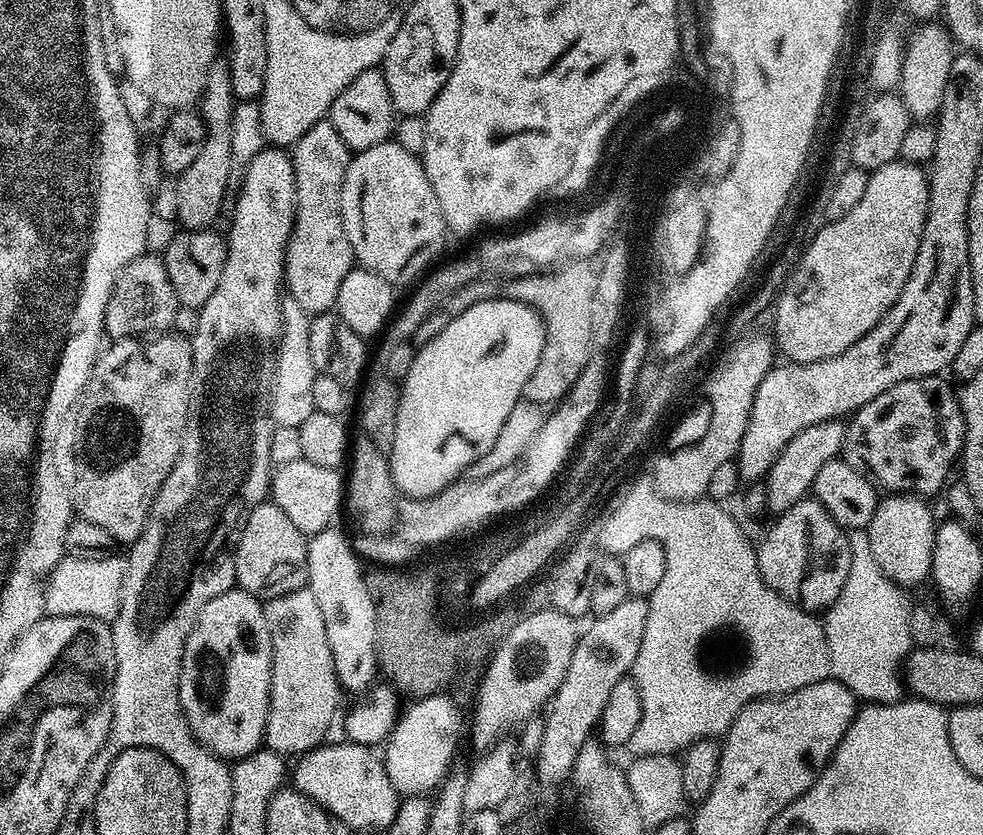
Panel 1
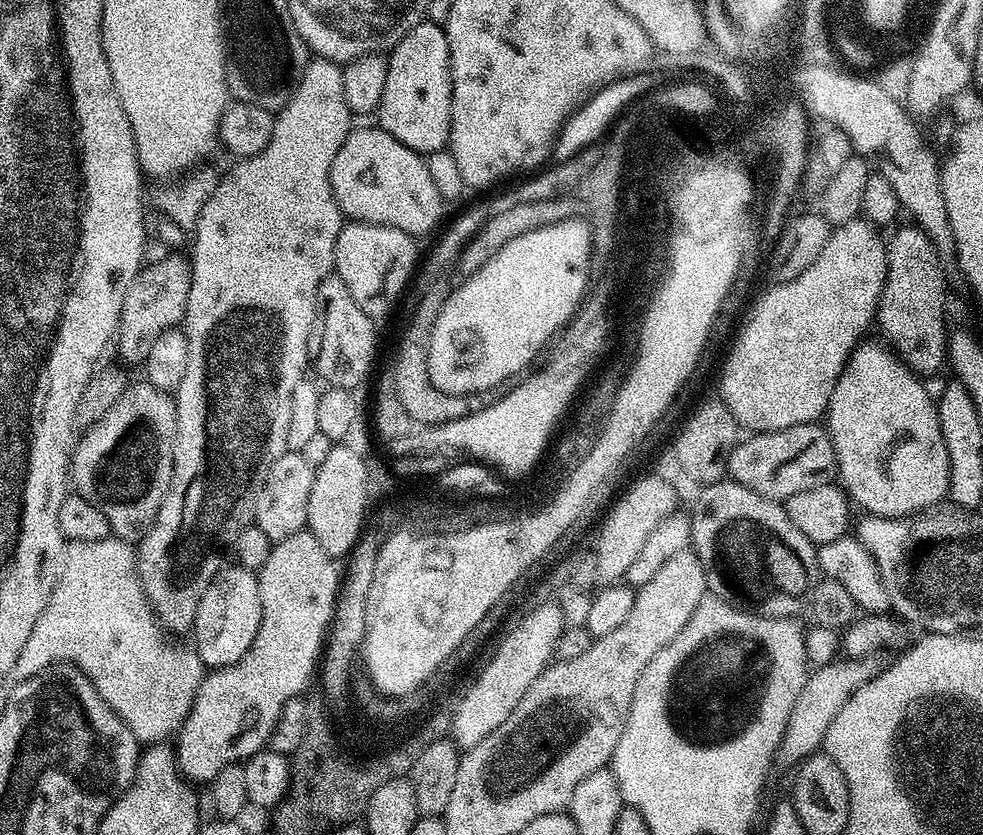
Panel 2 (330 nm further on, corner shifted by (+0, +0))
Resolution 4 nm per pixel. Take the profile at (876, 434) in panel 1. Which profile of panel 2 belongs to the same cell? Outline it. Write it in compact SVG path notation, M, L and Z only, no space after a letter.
M819 423L757 432L749 437L749 440L741 439L728 455L727 475L755 492L757 497L783 502L798 494L798 490L810 490L819 484L827 484L837 475L836 446L832 433Z

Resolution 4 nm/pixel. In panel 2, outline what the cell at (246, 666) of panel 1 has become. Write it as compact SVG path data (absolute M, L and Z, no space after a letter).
M239 566L225 567L210 582L202 602L198 602L198 614L191 631L196 632L195 655L208 670L229 668L239 664L251 648L262 622L262 598L258 594L258 579L249 569Z

